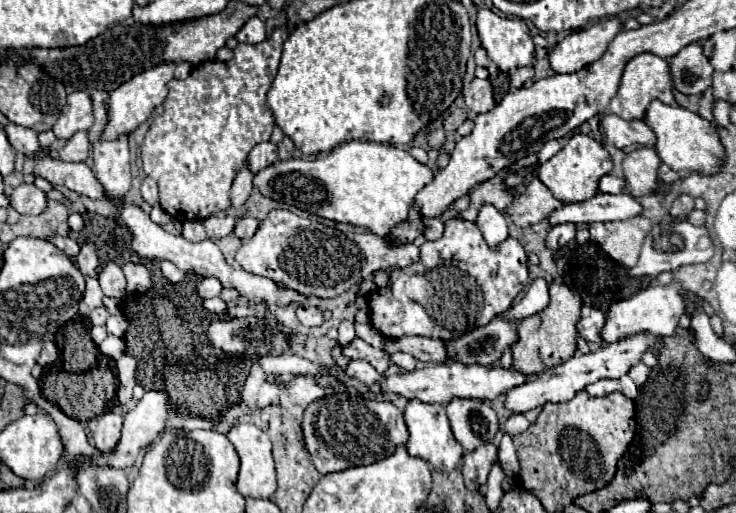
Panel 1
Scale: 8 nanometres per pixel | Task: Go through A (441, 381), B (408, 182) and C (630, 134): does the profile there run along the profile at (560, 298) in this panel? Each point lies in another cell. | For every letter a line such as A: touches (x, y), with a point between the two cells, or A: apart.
A: touches (521, 371)
B: apart
C: apart

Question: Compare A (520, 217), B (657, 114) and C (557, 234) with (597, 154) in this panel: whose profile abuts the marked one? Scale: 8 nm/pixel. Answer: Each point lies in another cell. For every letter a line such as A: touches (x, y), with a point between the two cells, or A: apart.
A: touches (549, 190)
B: apart
C: apart

